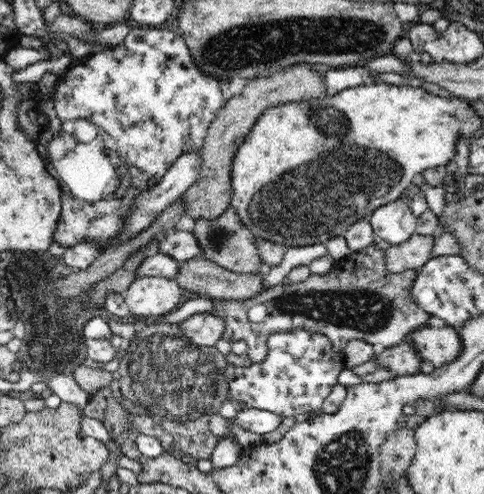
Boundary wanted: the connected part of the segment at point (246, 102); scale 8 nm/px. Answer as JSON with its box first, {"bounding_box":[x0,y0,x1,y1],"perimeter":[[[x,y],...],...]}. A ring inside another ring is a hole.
{"bounding_box":[181,62,328,221],"perimeter":[[[300,62],[288,68],[276,70],[265,76],[252,78],[244,85],[238,95],[232,96],[228,103],[216,115],[216,119],[208,129],[208,135],[200,149],[202,154],[202,171],[198,181],[181,197],[184,207],[188,211],[188,219],[193,221],[204,217],[205,219],[218,219],[224,213],[225,207],[231,203],[231,165],[234,154],[253,125],[266,113],[270,107],[286,103],[300,103],[310,99],[324,99],[328,93],[325,74],[314,71],[311,64]]]}

